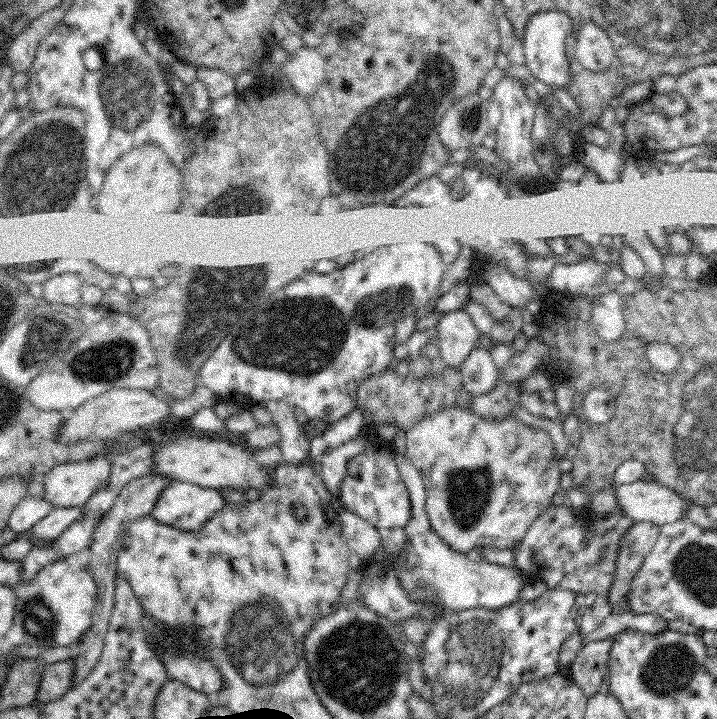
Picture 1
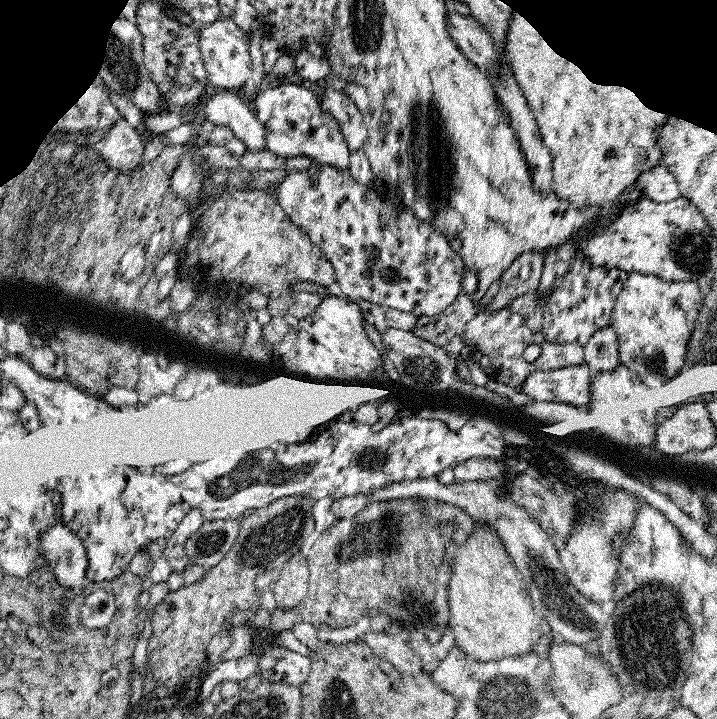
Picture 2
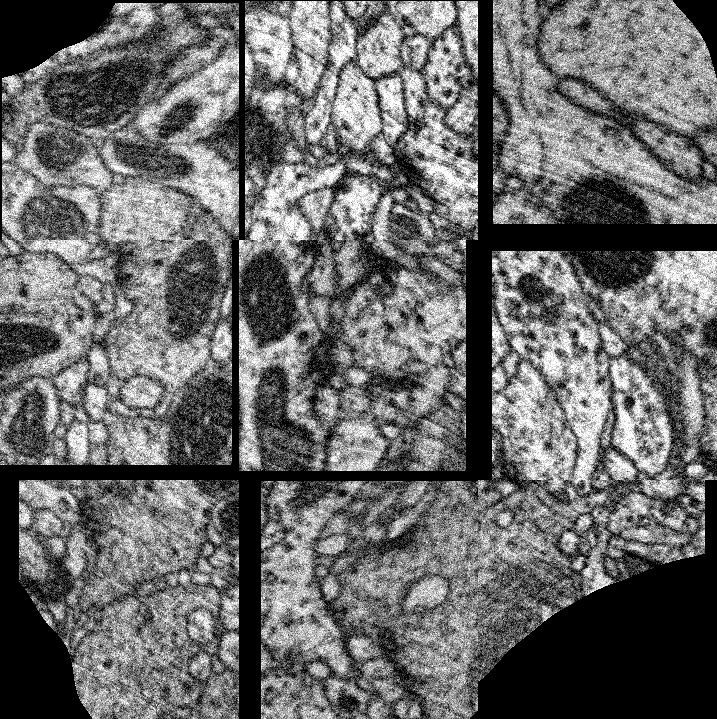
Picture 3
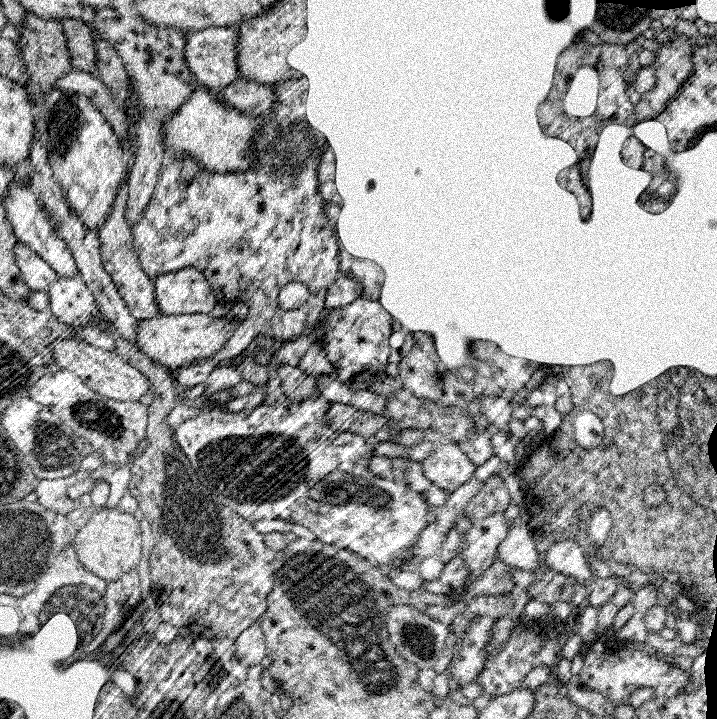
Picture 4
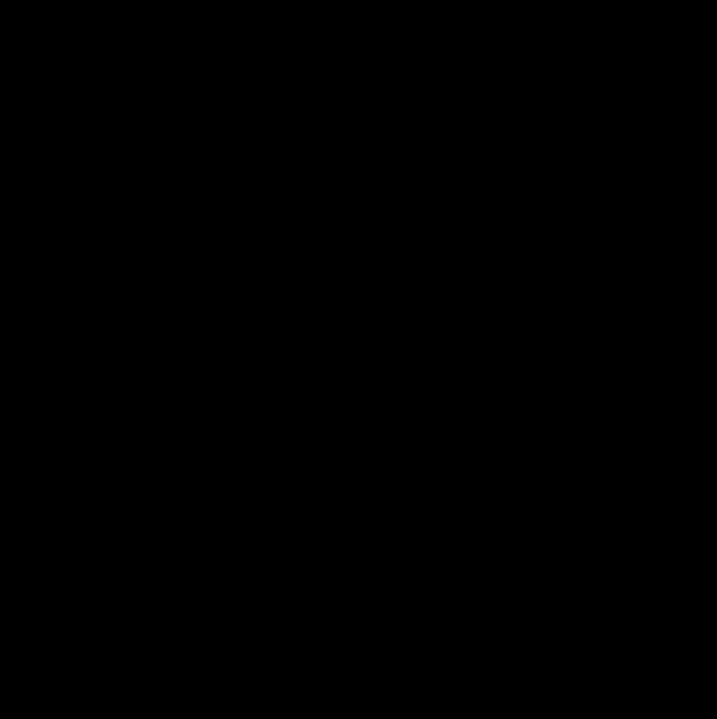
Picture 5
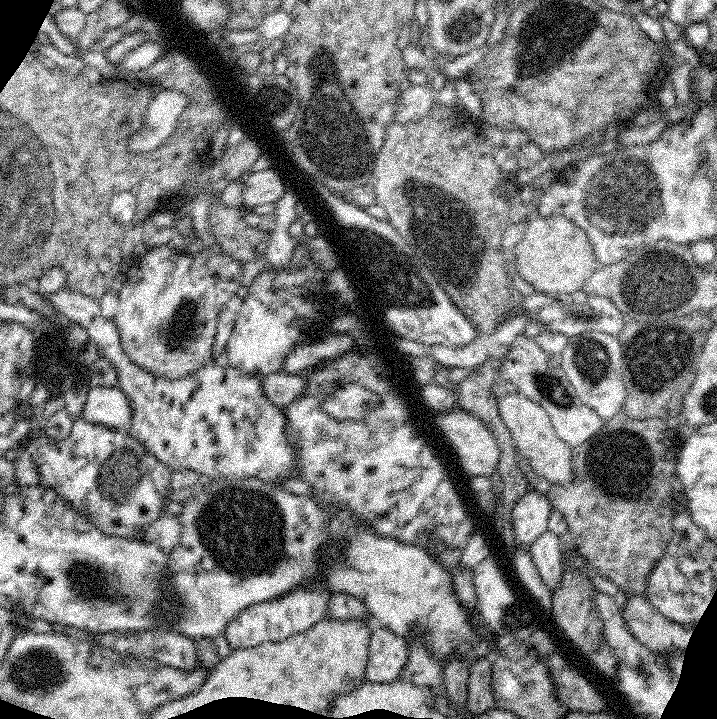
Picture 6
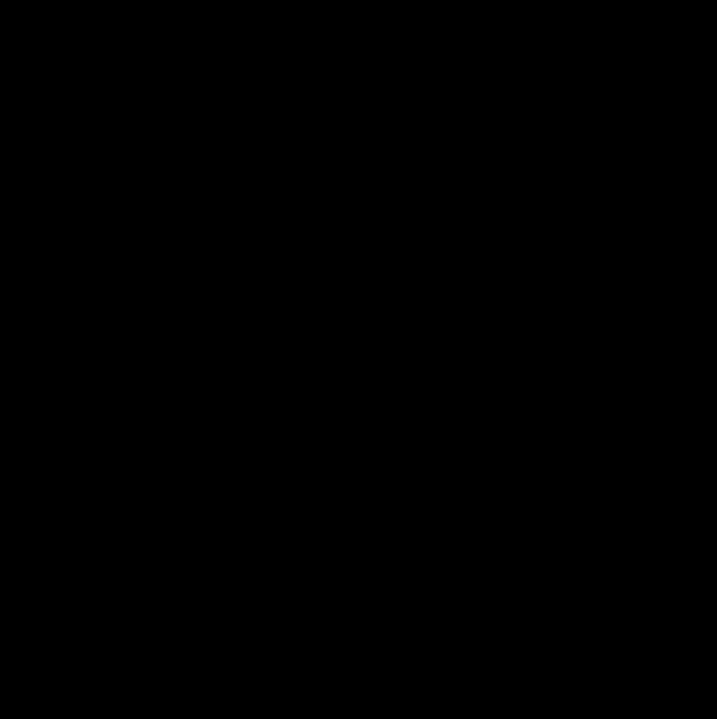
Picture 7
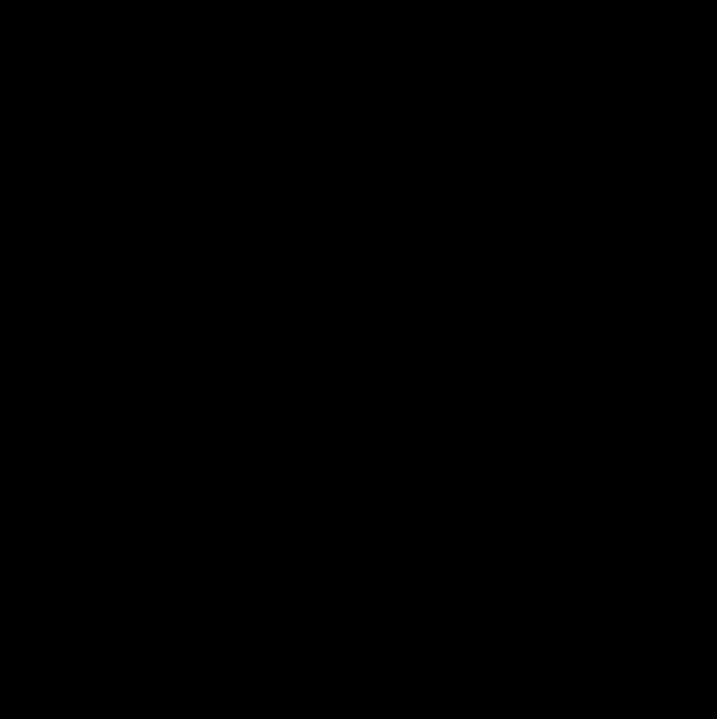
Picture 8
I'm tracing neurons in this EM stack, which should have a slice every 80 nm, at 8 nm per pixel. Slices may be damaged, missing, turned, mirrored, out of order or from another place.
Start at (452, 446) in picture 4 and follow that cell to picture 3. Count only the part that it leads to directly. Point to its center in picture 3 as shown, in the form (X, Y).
(357, 446)

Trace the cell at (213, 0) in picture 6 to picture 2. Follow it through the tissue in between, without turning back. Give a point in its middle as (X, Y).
(69, 561)

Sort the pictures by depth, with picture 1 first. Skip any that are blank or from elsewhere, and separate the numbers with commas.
1, 4, 6, 3, 2

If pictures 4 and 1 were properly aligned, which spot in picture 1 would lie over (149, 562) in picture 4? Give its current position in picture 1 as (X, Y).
(191, 172)

